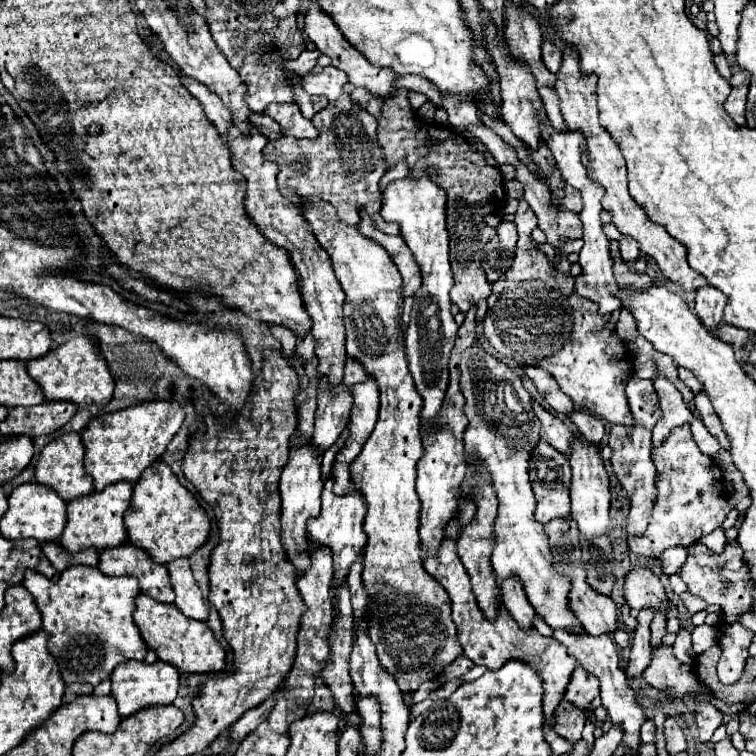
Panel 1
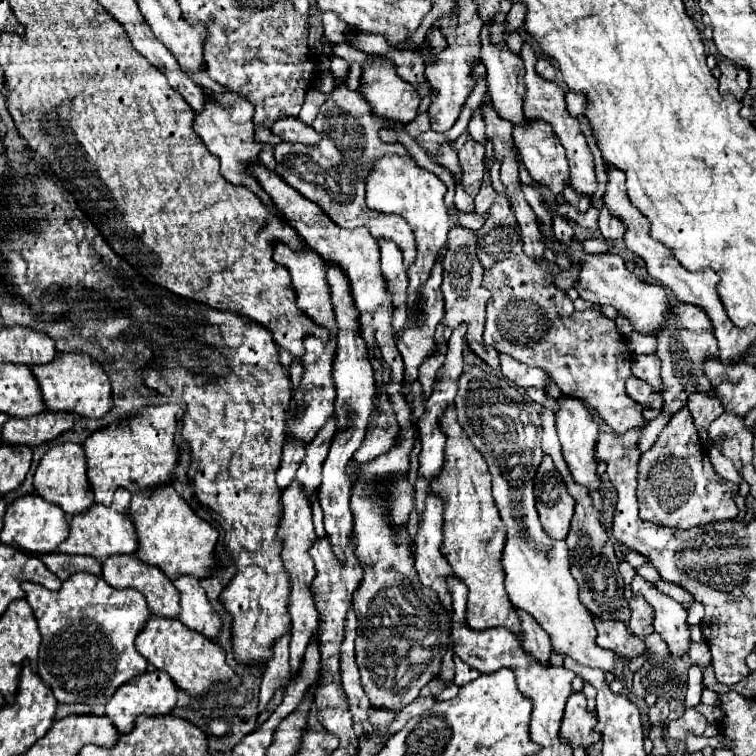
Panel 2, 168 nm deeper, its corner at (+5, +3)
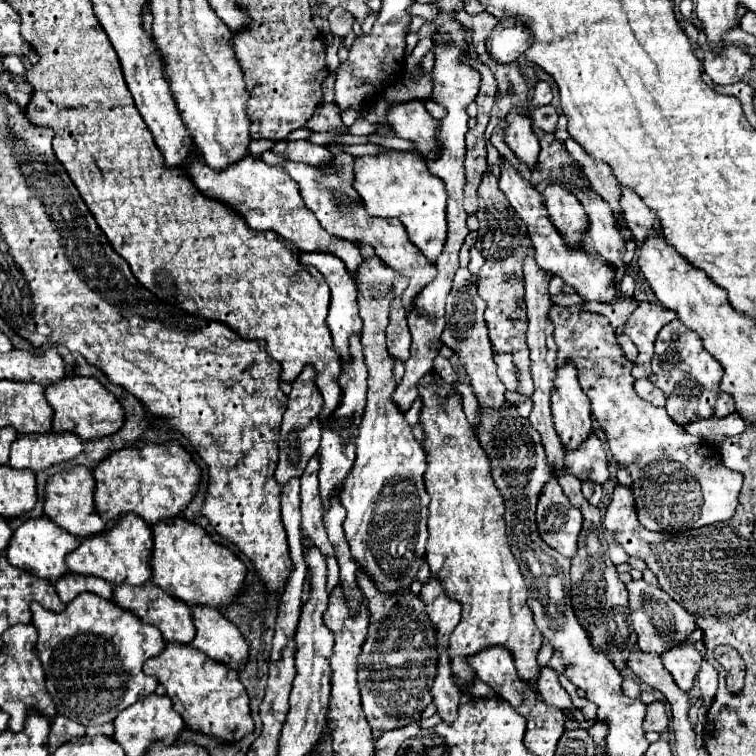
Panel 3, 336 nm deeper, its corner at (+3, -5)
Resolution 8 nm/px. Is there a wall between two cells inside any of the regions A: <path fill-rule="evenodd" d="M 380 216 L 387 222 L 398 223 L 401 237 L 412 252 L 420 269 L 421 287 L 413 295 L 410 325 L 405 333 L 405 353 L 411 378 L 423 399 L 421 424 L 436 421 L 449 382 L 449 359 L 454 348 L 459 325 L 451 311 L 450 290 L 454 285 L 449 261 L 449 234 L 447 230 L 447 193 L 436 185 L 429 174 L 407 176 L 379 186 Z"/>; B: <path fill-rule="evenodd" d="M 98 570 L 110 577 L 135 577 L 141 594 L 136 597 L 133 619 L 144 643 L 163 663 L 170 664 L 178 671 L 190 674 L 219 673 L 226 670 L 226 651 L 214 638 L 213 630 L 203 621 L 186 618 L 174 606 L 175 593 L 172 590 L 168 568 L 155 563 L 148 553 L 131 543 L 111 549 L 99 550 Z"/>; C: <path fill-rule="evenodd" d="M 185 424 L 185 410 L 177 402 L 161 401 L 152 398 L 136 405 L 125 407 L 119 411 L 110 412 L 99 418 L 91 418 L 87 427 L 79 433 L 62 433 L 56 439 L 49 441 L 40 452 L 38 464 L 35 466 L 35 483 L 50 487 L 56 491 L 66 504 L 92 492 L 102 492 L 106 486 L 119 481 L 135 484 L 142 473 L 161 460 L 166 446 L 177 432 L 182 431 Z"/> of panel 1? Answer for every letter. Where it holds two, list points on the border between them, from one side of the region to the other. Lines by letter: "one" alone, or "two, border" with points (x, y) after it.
A: one
B: two, border (141, 593), (144, 592), (156, 600), (172, 604)
C: two, border (81, 434), (80, 437), (84, 450), (83, 466), (90, 475), (95, 491)

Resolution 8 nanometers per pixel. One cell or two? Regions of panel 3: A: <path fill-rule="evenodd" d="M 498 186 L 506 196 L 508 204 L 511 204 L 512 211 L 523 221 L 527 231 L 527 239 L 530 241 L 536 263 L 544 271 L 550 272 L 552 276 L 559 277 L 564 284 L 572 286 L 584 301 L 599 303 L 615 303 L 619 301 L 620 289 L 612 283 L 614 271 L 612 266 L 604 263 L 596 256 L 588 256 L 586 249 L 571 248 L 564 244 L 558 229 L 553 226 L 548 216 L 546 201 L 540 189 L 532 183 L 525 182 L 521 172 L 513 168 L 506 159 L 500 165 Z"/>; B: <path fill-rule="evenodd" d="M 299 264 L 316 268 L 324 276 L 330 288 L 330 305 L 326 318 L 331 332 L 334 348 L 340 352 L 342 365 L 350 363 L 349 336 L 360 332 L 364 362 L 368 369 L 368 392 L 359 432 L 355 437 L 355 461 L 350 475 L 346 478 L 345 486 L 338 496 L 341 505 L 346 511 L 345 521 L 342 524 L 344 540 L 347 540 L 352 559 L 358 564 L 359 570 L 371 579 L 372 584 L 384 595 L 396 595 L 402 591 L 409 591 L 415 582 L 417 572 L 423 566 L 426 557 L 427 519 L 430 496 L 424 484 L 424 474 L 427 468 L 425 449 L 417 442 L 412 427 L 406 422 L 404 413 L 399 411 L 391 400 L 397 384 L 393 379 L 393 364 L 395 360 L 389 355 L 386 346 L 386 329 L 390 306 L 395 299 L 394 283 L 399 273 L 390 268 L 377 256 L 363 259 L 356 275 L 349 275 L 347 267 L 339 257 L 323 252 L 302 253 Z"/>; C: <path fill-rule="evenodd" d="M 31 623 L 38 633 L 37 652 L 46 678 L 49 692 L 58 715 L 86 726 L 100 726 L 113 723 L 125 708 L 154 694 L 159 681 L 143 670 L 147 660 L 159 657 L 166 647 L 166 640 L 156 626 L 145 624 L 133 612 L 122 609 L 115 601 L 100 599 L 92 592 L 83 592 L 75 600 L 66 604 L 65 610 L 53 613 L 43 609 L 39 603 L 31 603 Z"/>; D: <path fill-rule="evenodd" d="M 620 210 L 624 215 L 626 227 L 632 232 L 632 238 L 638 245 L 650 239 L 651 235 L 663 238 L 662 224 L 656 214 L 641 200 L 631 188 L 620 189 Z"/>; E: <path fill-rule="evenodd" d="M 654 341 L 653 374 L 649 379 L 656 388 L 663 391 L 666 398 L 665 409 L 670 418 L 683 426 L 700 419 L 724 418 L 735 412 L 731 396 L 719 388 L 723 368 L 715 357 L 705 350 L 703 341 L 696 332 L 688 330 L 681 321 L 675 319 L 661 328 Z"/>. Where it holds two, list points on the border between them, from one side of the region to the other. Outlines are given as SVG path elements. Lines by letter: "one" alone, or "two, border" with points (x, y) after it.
A: one
B: two, border (353, 276), (357, 307), (362, 324), (361, 332)
C: one
D: one
E: one

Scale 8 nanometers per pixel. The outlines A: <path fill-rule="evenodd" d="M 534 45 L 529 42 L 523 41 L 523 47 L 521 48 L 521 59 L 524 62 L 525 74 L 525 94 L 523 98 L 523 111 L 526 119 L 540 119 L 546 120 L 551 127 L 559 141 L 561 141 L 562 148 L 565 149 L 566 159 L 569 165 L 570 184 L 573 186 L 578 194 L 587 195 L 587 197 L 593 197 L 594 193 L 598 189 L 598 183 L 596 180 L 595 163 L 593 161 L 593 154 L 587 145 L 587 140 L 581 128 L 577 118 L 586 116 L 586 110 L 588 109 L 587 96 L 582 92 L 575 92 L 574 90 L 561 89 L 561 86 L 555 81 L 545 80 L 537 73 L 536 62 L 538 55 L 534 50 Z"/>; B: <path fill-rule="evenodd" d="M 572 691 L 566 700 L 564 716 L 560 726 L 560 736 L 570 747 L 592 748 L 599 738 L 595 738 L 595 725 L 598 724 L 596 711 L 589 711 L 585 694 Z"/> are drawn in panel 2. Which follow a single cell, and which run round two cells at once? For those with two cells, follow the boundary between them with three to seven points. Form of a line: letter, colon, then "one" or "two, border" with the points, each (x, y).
A: two, border (565, 94), (565, 107), (568, 113), (576, 119)
B: one

